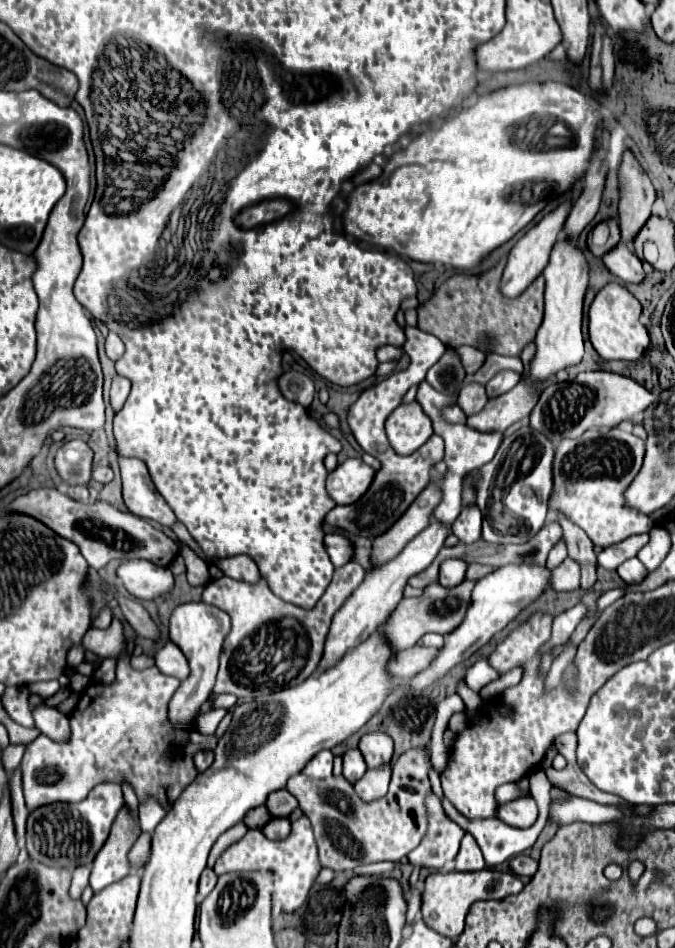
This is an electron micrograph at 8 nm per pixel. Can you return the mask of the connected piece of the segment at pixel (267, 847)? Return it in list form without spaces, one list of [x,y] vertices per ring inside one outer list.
[[[305,815],[297,821],[293,821],[289,837],[281,839],[281,841],[271,841],[259,829],[249,829],[237,843],[233,843],[231,847],[227,847],[221,853],[221,857],[217,859],[213,869],[217,875],[223,875],[227,871],[253,871],[253,869],[273,871],[275,873],[273,901],[281,903],[281,909],[293,911],[293,909],[303,905],[311,885],[315,883],[317,873],[321,871],[319,855],[317,855],[317,843],[313,837],[311,823]]]

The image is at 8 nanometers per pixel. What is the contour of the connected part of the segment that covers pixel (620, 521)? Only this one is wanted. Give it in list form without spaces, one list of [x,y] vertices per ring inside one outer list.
[[[617,427],[605,431],[589,429],[577,439],[565,439],[557,445],[553,461],[553,507],[563,511],[601,547],[609,547],[631,535],[649,533],[655,523],[625,501],[625,489],[639,473],[643,457],[645,441]]]

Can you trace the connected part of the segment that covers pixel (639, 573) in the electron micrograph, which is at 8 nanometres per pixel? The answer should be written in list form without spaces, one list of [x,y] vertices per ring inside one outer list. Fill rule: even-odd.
[[[633,557],[633,559],[625,561],[623,565],[619,565],[617,573],[621,575],[621,579],[623,579],[627,585],[639,583],[639,581],[643,581],[643,579],[649,575],[649,573],[647,573],[647,569],[645,569],[645,565],[643,565],[637,557]]]

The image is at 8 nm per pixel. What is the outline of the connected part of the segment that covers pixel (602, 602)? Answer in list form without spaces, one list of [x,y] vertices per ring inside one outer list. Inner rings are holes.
[[[617,587],[605,592],[605,595],[599,599],[599,609],[605,609],[605,607],[609,607],[609,605],[621,598],[624,594],[625,592],[623,587]]]

